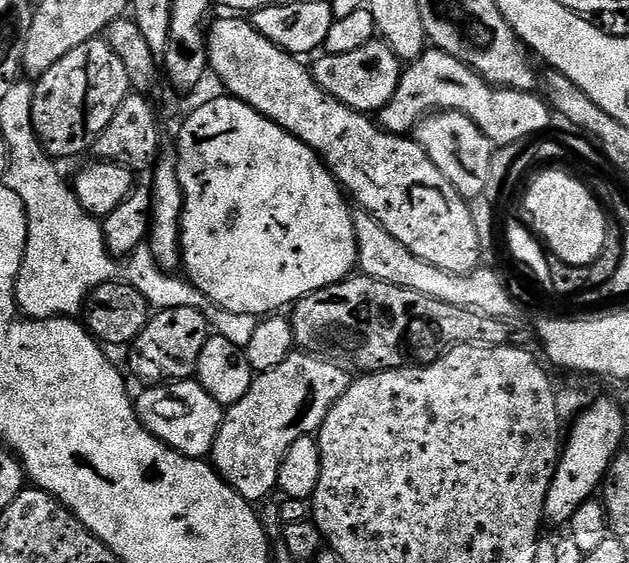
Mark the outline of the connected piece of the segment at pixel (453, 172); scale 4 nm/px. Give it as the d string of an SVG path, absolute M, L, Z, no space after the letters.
M433 112L424 117L414 129L414 139L426 150L430 162L442 170L442 178L458 190L465 200L472 202L474 198L483 197L486 182L490 178L490 162L494 145L466 114L461 112Z

